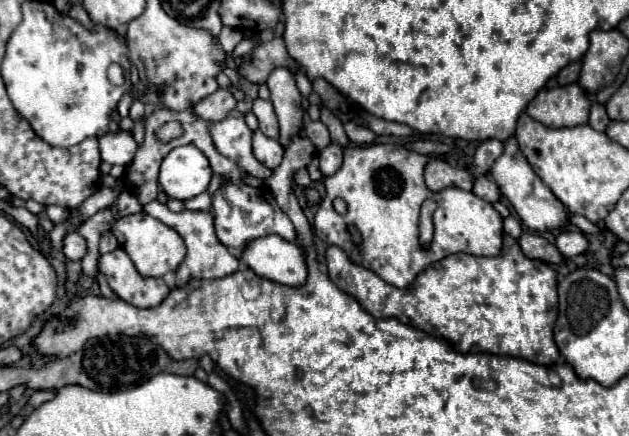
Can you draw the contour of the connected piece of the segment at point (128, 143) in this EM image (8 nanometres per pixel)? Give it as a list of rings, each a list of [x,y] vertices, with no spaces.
[[[121,131],[119,135],[107,133],[99,139],[99,151],[101,151],[101,159],[109,165],[121,165],[121,167],[129,167],[135,153],[137,153],[137,143],[135,139]]]

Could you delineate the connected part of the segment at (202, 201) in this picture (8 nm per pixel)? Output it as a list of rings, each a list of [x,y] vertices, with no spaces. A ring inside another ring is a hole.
[[[201,193],[193,199],[187,199],[183,205],[185,205],[185,209],[191,209],[191,211],[209,211],[211,209],[211,195]]]

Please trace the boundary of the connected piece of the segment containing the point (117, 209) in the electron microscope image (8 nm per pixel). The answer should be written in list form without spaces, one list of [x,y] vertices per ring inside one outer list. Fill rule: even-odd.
[[[123,191],[123,193],[119,193],[119,197],[117,197],[117,201],[113,203],[111,209],[113,209],[113,217],[119,219],[119,217],[125,217],[129,213],[139,213],[143,209],[143,205],[135,197],[135,193]]]

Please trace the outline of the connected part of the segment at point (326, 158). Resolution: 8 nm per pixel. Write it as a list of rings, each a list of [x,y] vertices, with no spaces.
[[[335,143],[327,145],[321,153],[319,153],[319,169],[323,173],[323,177],[333,175],[341,165],[343,165],[343,149]]]

